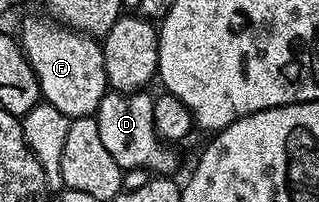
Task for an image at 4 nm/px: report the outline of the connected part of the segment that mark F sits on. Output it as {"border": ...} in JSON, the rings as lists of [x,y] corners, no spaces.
{"border":[[[44,17],[26,18],[18,34],[19,45],[32,64],[33,73],[40,84],[40,96],[70,119],[91,117],[110,89],[103,44],[87,33],[79,33]]]}

